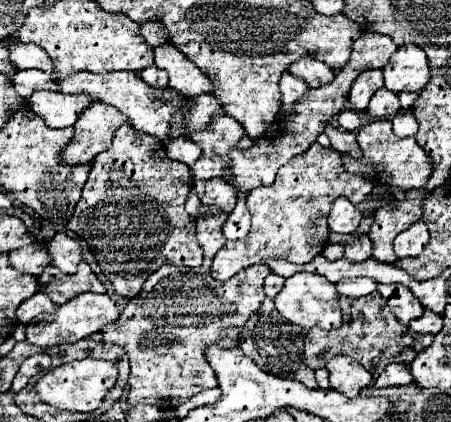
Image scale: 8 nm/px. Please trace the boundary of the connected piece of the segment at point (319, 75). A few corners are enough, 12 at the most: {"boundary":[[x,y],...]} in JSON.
{"boundary":[[312,55],[300,57],[290,75],[310,87],[334,79],[334,71]]}

